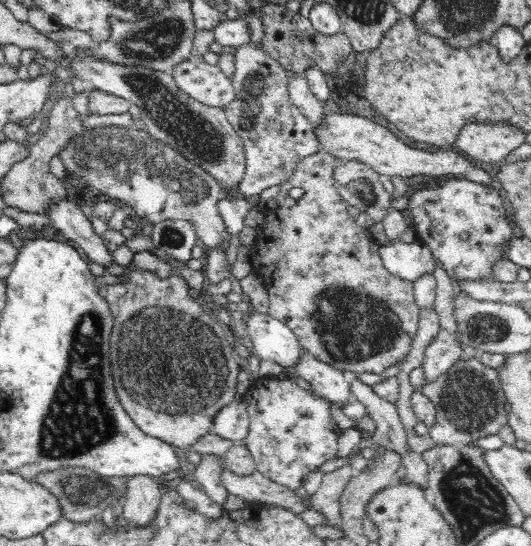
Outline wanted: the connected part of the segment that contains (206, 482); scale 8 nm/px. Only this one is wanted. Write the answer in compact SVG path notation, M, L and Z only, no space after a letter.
M204 456L200 465L195 469L195 480L198 482L199 490L207 495L212 503L219 505L225 511L226 500L229 491L224 487L220 479L220 470L223 459L214 456Z

